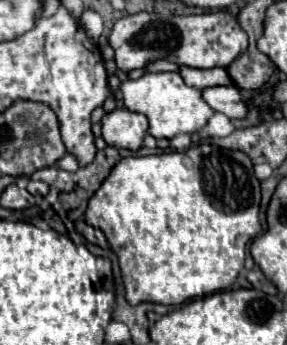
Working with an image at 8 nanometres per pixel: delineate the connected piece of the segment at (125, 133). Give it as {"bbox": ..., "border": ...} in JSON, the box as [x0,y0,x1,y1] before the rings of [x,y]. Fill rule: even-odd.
{"bbox":[102,109,148,149],"border":[[[114,109],[102,115],[102,139],[118,149],[140,149],[148,131],[148,119],[128,109]]]}

